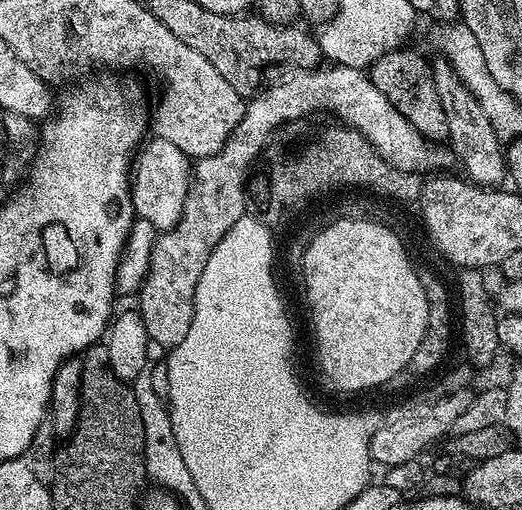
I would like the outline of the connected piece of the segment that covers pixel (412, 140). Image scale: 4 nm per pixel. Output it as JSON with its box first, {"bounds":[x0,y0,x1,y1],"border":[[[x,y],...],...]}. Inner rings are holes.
{"bounds":[137,64,457,351],"border":[[[331,64],[324,68],[313,70],[299,70],[292,76],[288,82],[283,82],[280,86],[275,86],[263,98],[263,106],[259,102],[248,101],[246,103],[243,119],[239,121],[239,127],[236,128],[227,142],[219,150],[219,153],[200,158],[194,163],[191,171],[191,183],[185,196],[185,208],[181,212],[181,220],[171,230],[164,230],[155,239],[155,247],[151,253],[151,263],[147,279],[143,282],[143,287],[139,289],[137,295],[137,309],[139,315],[145,320],[147,334],[152,342],[161,344],[166,350],[171,351],[174,346],[181,344],[185,340],[185,335],[189,333],[189,324],[193,324],[193,312],[195,311],[195,293],[197,284],[201,280],[201,272],[217,244],[237,224],[237,220],[244,217],[245,214],[245,183],[249,178],[249,171],[253,163],[260,157],[264,149],[265,141],[259,135],[259,113],[262,112],[265,117],[272,118],[275,122],[285,122],[284,124],[294,123],[295,118],[302,114],[311,114],[314,110],[328,110],[331,114],[336,114],[338,121],[344,126],[351,127],[360,133],[361,136],[369,142],[389,165],[395,166],[399,170],[412,172],[447,172],[451,165],[456,165],[457,159],[452,153],[450,145],[442,141],[427,138],[398,108],[384,96],[382,89],[378,85],[371,83],[370,73],[364,72],[357,67],[345,67]]]}

